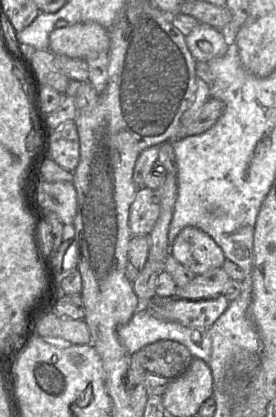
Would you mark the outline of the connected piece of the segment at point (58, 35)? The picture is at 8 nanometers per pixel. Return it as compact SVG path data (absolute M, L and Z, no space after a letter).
M81 22L55 28L49 35L49 50L54 54L86 60L108 52L108 29L96 22Z

